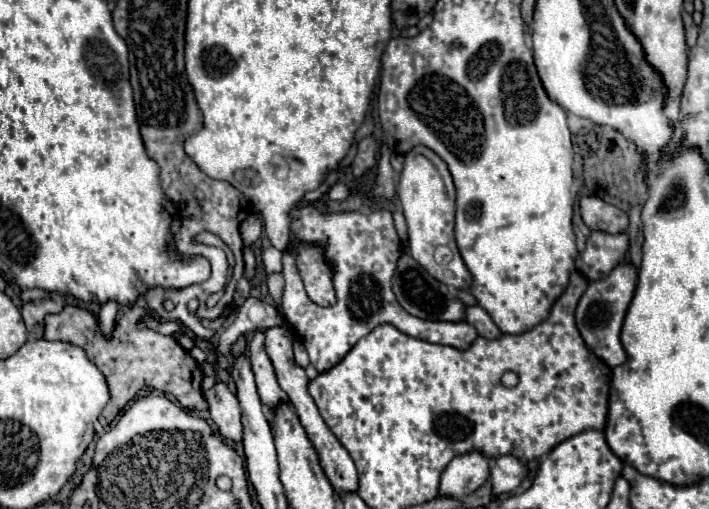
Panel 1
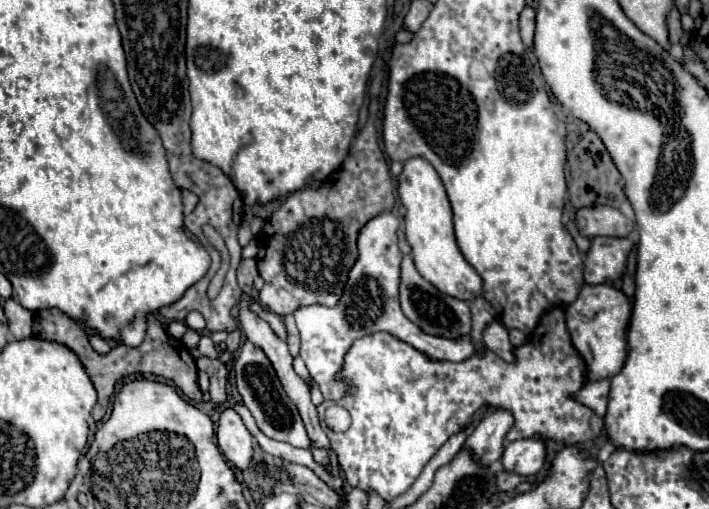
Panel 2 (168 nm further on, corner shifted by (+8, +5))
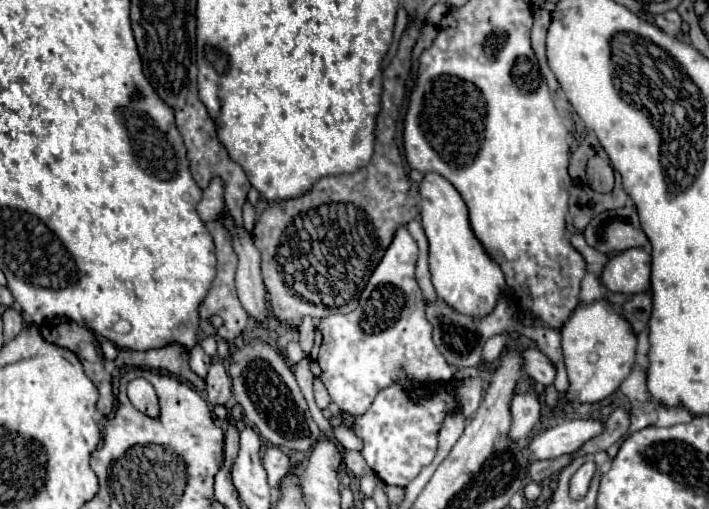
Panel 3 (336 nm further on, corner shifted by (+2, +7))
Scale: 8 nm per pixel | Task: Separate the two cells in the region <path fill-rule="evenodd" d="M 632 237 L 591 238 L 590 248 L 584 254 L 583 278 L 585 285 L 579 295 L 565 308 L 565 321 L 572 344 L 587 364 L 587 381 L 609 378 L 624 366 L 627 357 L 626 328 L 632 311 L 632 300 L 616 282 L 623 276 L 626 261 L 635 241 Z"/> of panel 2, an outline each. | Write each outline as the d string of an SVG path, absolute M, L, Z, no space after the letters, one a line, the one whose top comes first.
M605 236L591 238L590 248L583 260L584 282L591 285L618 282L625 272L628 254L635 245L631 239Z
M585 283L579 295L565 308L565 321L572 344L587 364L587 381L609 378L624 366L627 357L626 328L632 311L632 300L616 283Z

